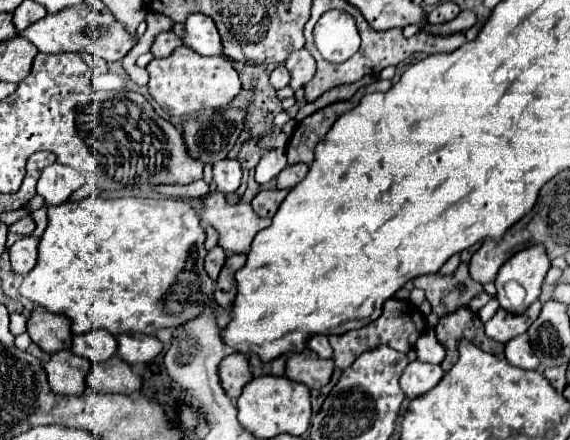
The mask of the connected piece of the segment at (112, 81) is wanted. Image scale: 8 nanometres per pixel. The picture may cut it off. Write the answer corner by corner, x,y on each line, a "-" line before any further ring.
104,72
96,78
92,78
92,86
96,90
122,90
124,88
124,78
114,74
114,72

